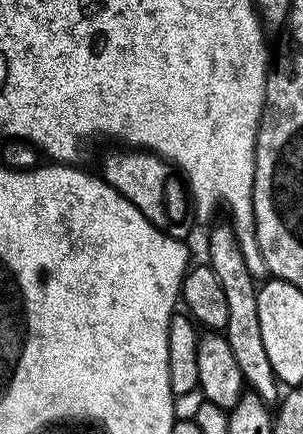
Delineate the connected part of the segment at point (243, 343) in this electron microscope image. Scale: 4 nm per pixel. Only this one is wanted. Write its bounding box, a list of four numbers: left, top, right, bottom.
[208,229,280,403]

